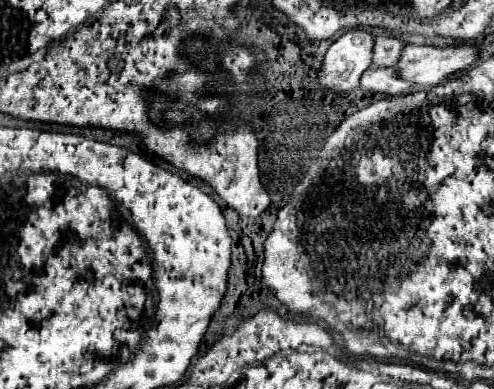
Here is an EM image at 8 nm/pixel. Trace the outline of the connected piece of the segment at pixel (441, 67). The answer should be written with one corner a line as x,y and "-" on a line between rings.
406,45
394,65
398,77
412,87
434,87
444,77
468,69
476,59
478,49
472,45
436,49
428,45

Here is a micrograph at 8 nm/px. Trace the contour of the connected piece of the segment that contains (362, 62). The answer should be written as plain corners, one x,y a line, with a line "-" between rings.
354,29
338,37
324,55
316,83
336,93
348,93
358,87
358,77
370,67
374,37

